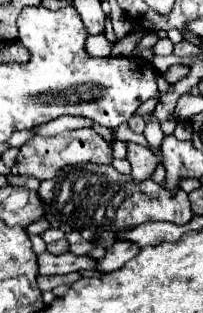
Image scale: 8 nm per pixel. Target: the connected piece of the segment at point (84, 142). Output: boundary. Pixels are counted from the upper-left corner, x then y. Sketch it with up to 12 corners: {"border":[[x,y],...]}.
{"border":[[92,128],[36,134],[20,148],[22,176],[54,178],[68,164],[112,164]]}

